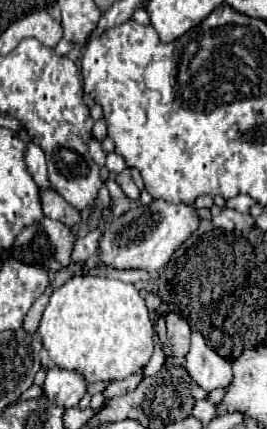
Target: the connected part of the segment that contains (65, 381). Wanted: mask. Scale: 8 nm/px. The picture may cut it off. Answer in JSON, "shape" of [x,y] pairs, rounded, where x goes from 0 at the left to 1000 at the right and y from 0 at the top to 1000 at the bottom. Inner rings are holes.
{"shape":[[[191,855],[161,893],[169,921],[191,935],[206,935],[206,944],[243,949],[243,953],[281,949],[296,939],[296,930],[318,921],[318,902],[326,893],[311,874],[281,865],[243,865],[221,855]]]}

